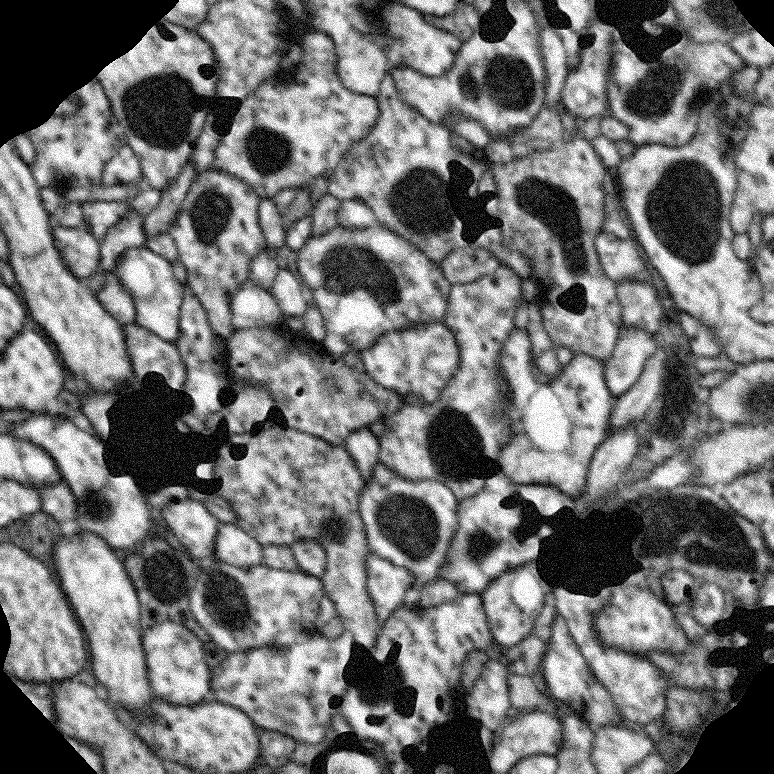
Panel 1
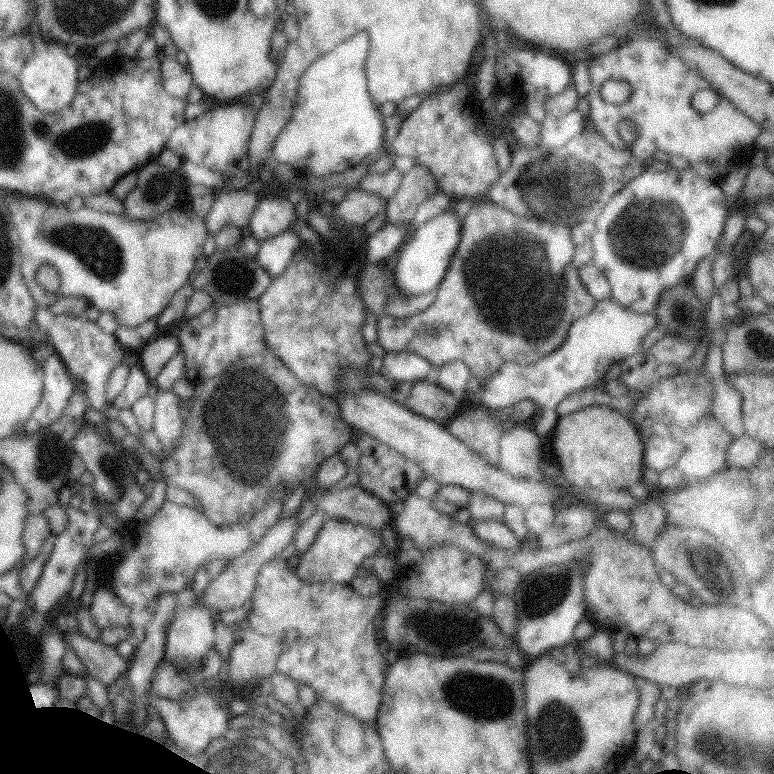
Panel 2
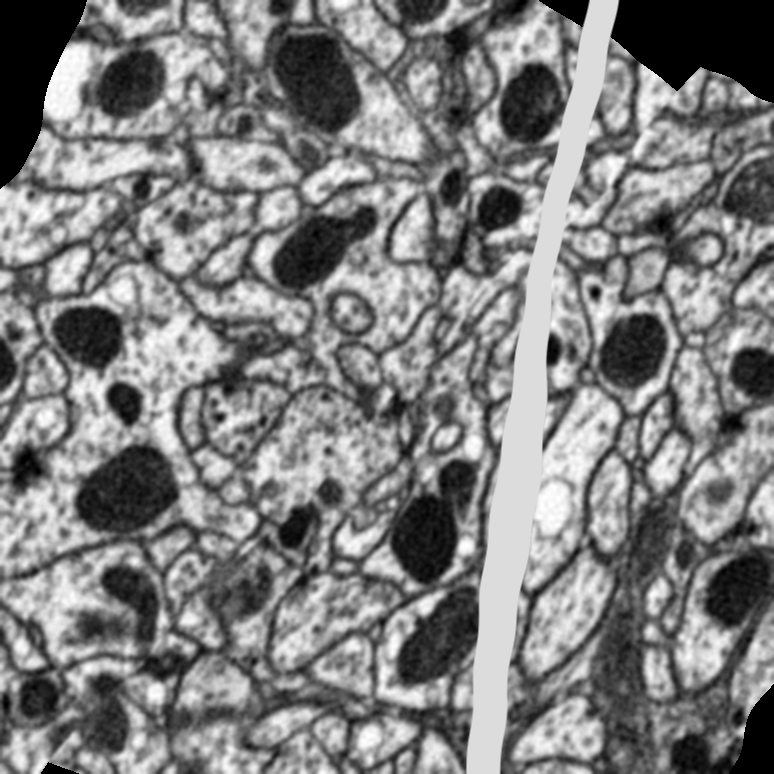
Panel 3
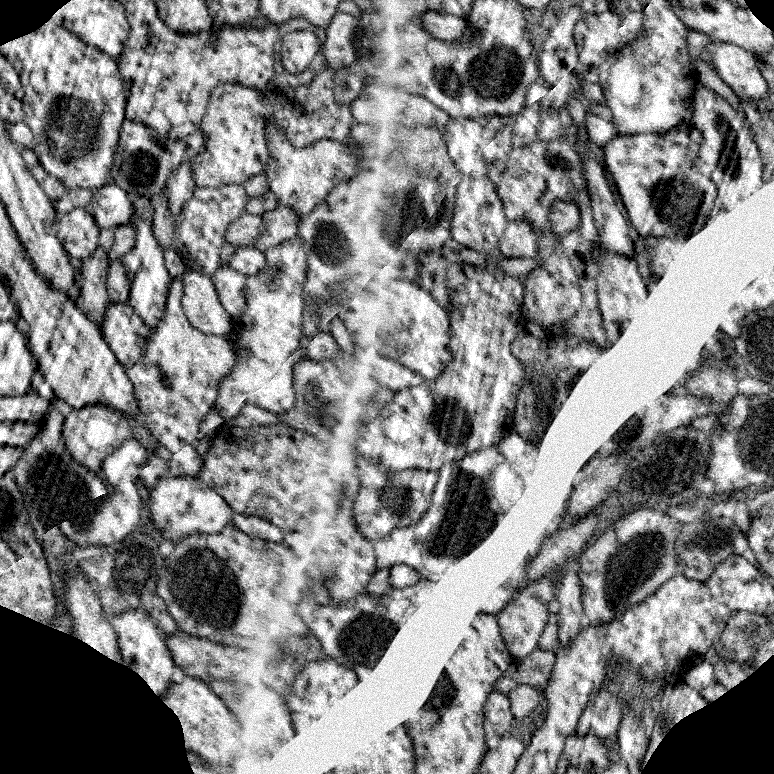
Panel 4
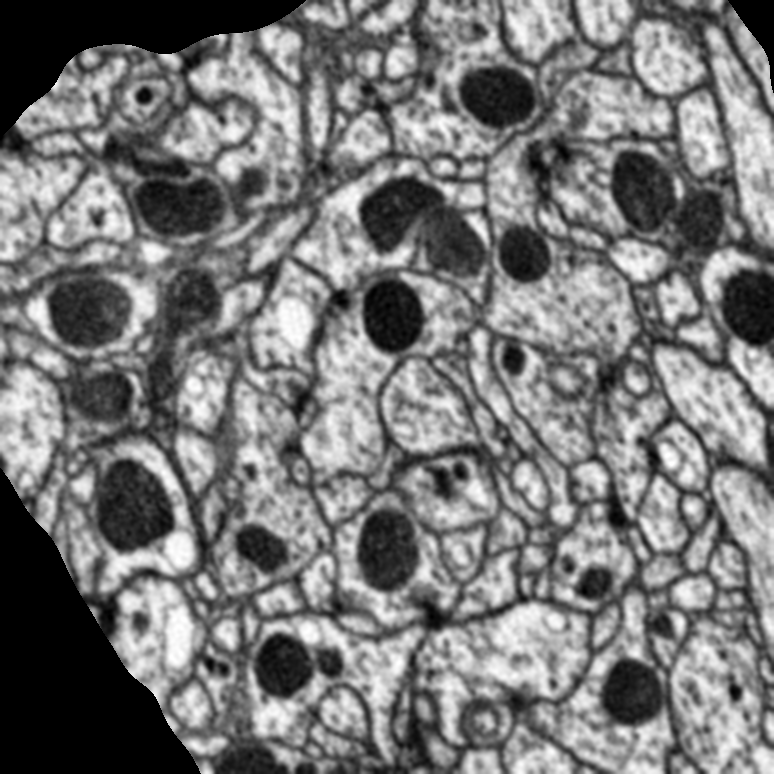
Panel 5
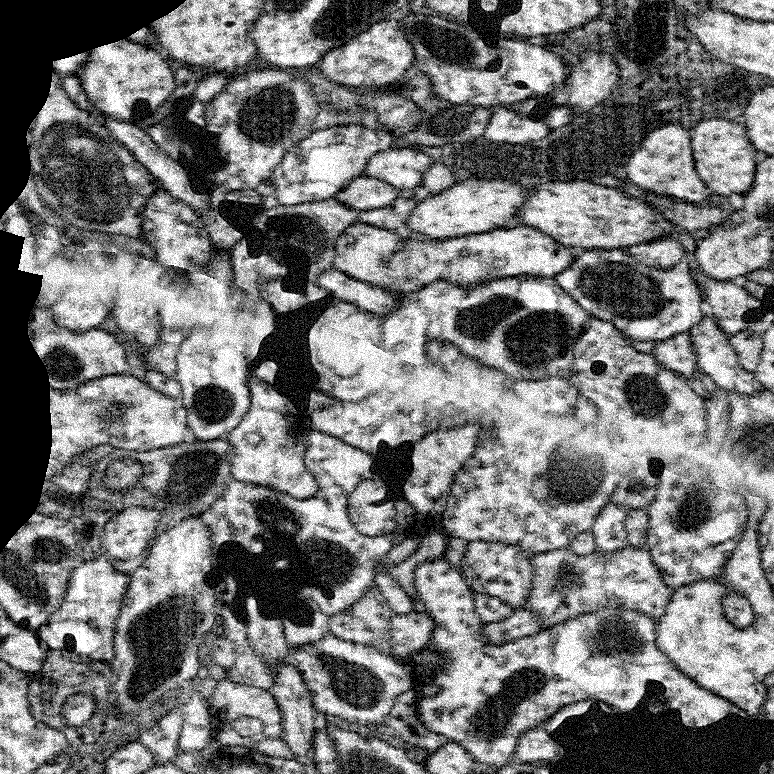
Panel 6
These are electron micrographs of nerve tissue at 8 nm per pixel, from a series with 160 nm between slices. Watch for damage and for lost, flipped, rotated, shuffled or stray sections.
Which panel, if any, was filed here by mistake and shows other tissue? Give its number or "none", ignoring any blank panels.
2

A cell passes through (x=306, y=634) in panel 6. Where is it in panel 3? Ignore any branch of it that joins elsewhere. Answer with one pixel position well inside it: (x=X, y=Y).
(x=280, y=207)

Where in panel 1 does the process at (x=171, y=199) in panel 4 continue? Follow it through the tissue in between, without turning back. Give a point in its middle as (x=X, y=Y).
(x=249, y=31)

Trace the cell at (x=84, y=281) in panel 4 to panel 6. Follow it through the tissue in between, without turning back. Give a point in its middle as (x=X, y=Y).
(x=716, y=356)

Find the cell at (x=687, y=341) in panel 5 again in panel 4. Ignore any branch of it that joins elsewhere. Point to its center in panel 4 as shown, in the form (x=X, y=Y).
(x=92, y=431)

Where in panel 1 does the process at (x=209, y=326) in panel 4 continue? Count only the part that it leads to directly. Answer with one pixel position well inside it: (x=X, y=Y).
(x=250, y=305)

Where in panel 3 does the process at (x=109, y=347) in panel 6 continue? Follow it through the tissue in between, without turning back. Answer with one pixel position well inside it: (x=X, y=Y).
(x=614, y=79)

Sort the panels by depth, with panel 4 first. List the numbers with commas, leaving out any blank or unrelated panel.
4, 5, 1, 6, 3

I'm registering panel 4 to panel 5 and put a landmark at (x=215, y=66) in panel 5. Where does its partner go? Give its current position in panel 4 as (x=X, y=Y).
(x=668, y=673)

